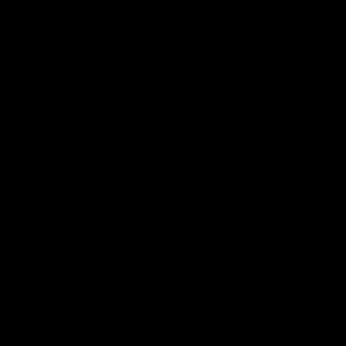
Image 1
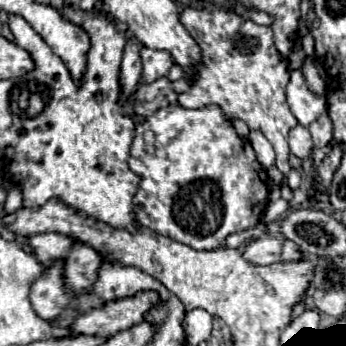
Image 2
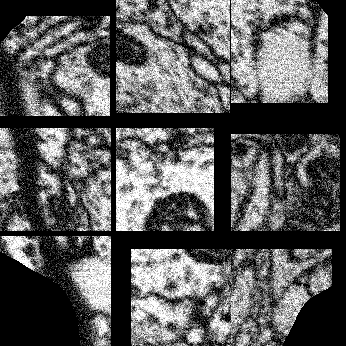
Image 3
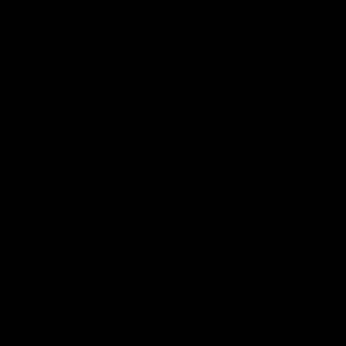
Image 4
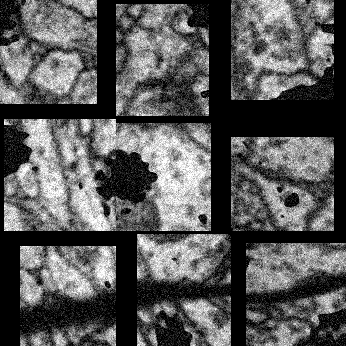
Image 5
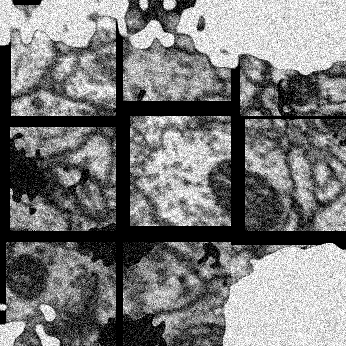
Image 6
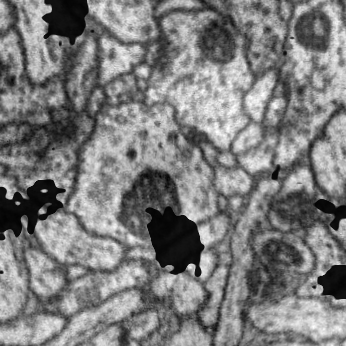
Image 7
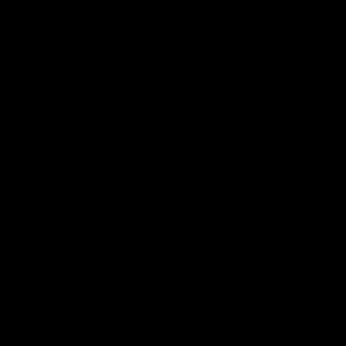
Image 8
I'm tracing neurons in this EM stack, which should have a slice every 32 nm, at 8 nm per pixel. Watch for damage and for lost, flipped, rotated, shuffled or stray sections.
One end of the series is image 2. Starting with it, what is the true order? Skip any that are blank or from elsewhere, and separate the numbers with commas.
2, 6, 7, 5, 3

